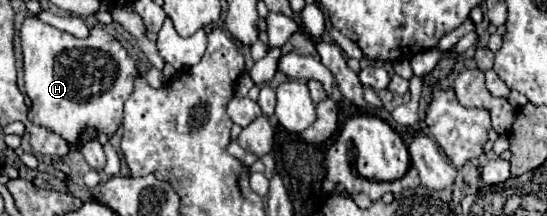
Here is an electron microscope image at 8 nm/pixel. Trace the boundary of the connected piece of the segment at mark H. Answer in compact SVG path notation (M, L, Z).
M28 16L20 28L20 44L24 54L26 94L32 100L30 120L34 124L48 126L52 132L62 136L68 144L76 144L80 132L88 126L108 136L112 136L118 130L118 126L122 124L122 104L130 98L134 90L134 78L138 70L126 48L116 38L112 38L102 26L94 26L90 30L90 36L82 40L46 22L40 22L34 16Z

